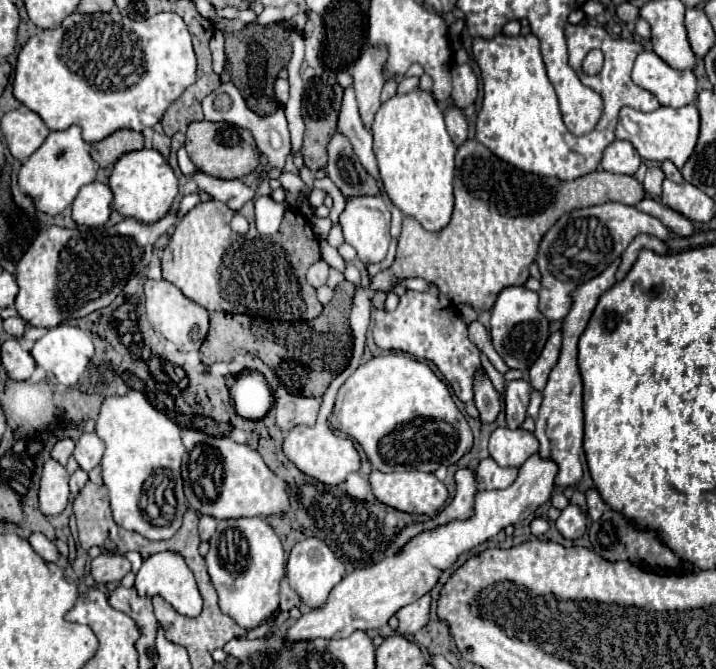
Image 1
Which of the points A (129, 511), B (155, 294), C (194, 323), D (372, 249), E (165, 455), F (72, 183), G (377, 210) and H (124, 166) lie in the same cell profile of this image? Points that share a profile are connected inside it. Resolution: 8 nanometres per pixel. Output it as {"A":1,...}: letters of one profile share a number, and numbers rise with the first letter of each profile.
{"A":1,"B":2,"C":2,"D":3,"E":1,"F":4,"G":3,"H":5}

